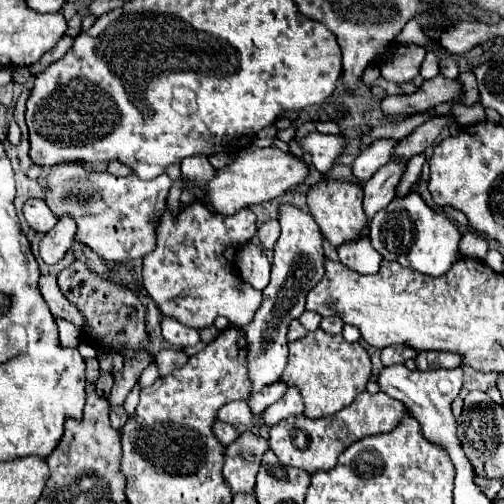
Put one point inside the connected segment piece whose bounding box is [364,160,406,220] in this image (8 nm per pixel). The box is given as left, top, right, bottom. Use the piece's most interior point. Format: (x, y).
(379, 190)

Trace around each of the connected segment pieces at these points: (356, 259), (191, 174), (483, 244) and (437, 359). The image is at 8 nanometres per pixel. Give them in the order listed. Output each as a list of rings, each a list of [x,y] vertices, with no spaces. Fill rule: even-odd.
[[[362,236],[356,242],[340,246],[338,258],[344,266],[348,266],[360,274],[376,274],[380,270],[380,262],[382,262],[382,256],[372,248],[372,244],[366,236]]]
[[[192,156],[192,158],[184,158],[184,162],[180,164],[184,178],[188,176],[192,182],[198,182],[200,186],[204,184],[204,180],[210,180],[214,168],[208,162],[206,156]]]
[[[468,230],[468,232],[462,234],[460,244],[458,244],[458,250],[460,250],[462,256],[484,260],[486,258],[486,252],[488,252],[488,240],[484,240],[478,232]]]
[[[420,352],[416,358],[416,366],[420,370],[434,370],[434,368],[458,368],[460,356],[446,354],[446,352]]]

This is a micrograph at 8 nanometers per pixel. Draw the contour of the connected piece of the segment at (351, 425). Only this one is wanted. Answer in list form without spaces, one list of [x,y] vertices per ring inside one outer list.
[[[362,392],[354,398],[352,404],[348,404],[344,410],[338,410],[338,414],[332,414],[328,418],[310,420],[306,416],[300,416],[278,422],[270,430],[270,450],[278,456],[282,464],[298,466],[302,470],[308,470],[310,474],[318,470],[332,470],[336,466],[340,452],[344,452],[350,444],[366,436],[394,430],[396,424],[400,424],[404,412],[406,412],[404,404],[396,398],[390,398],[384,392],[378,394]]]

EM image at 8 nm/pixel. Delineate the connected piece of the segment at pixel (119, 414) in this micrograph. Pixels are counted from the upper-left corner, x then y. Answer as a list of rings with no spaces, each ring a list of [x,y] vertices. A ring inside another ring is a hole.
[[[113,406],[111,407],[109,418],[111,426],[114,429],[120,429],[121,425],[124,425],[127,421],[127,413],[123,406]]]

